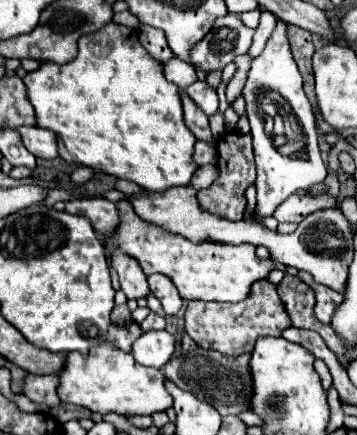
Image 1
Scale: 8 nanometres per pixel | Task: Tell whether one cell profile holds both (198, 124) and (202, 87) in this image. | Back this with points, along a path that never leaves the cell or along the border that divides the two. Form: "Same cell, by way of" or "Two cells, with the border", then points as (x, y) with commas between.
Two cells, with the border (185, 90), (189, 98), (199, 107), (199, 110), (209, 116)

